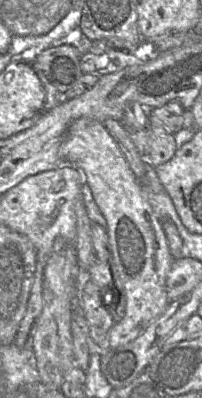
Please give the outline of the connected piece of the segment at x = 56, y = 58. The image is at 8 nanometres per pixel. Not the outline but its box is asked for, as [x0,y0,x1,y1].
[25,44,83,93]

